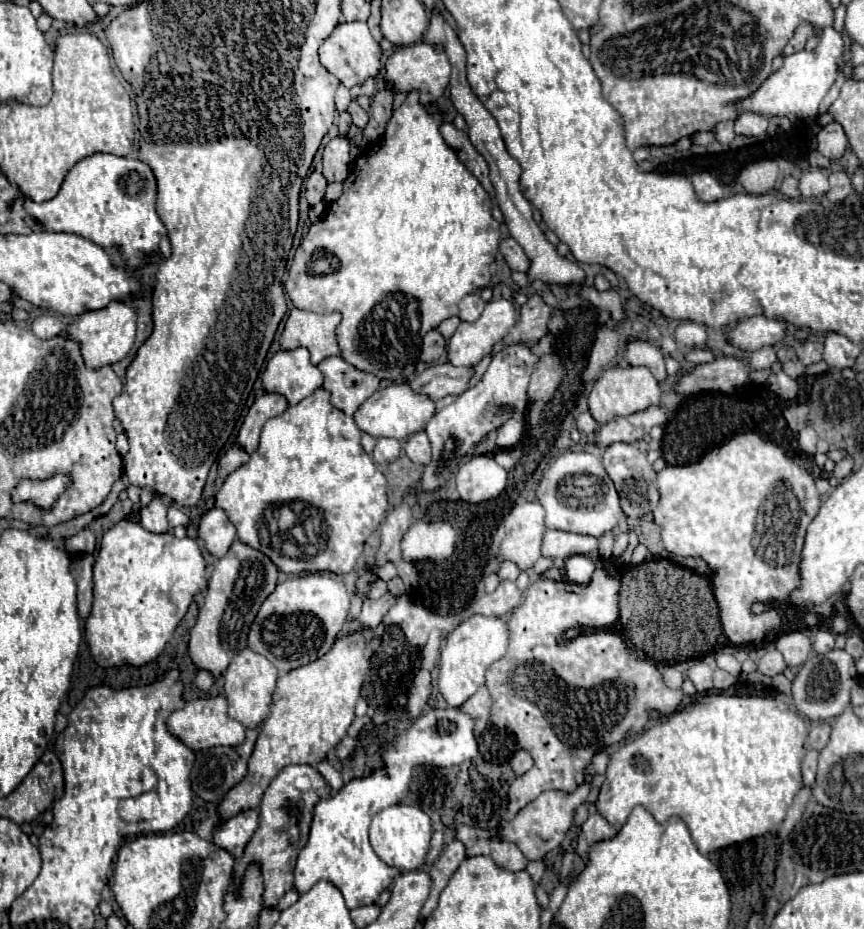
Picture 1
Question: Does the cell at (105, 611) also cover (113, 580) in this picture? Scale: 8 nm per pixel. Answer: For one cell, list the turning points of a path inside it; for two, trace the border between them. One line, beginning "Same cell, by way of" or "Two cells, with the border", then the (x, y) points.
Same cell, by way of (108, 609), (97, 598)

